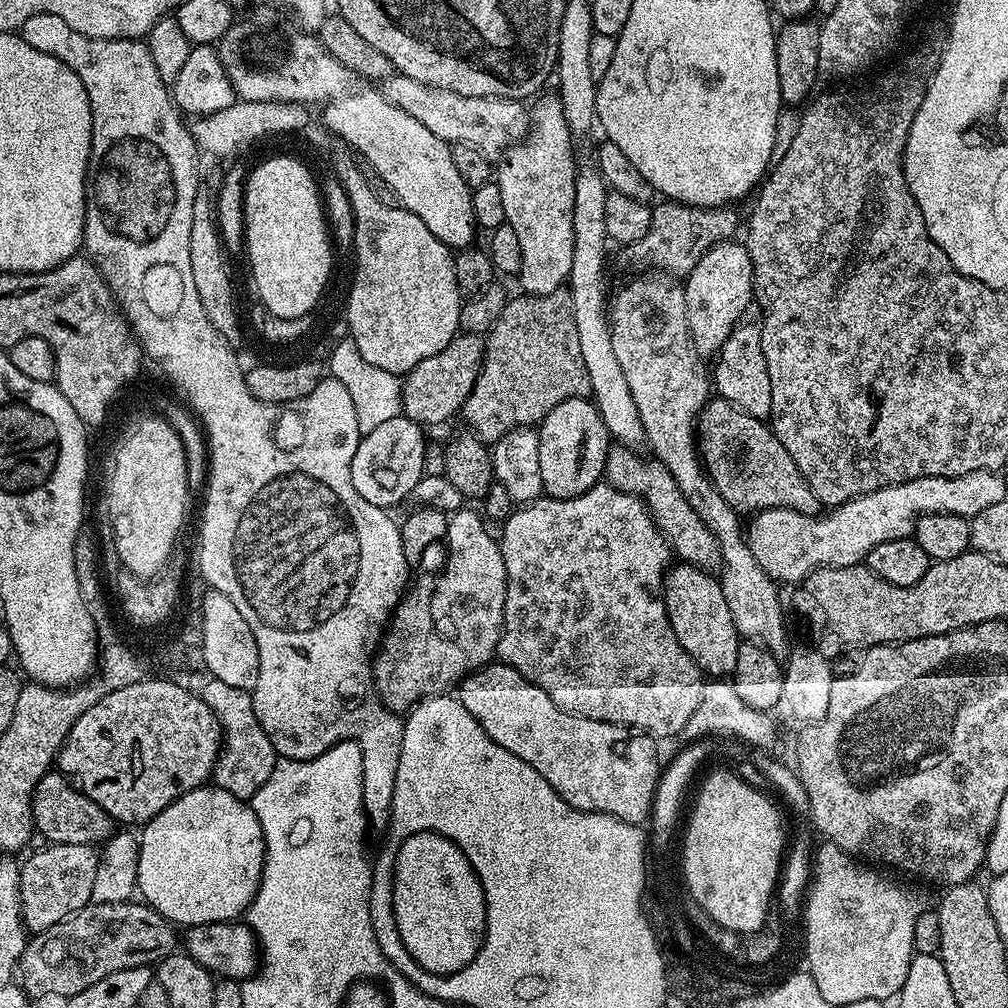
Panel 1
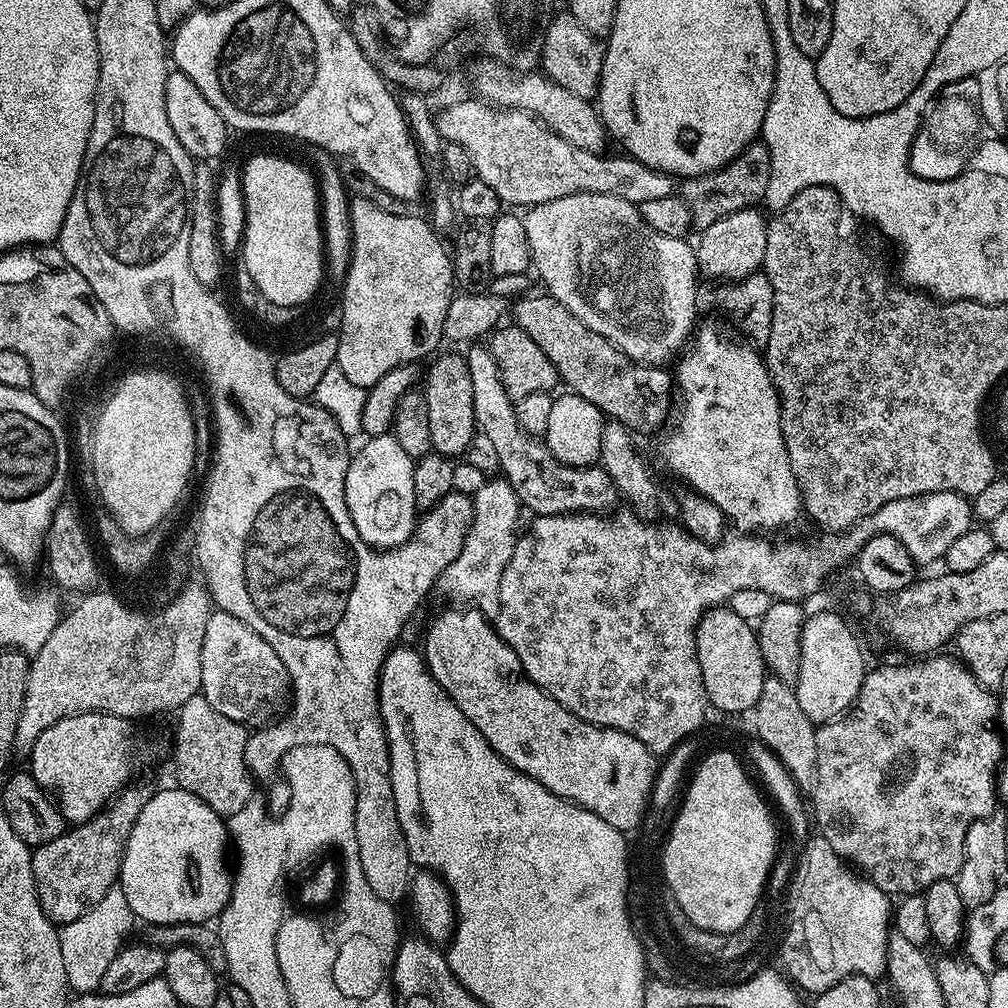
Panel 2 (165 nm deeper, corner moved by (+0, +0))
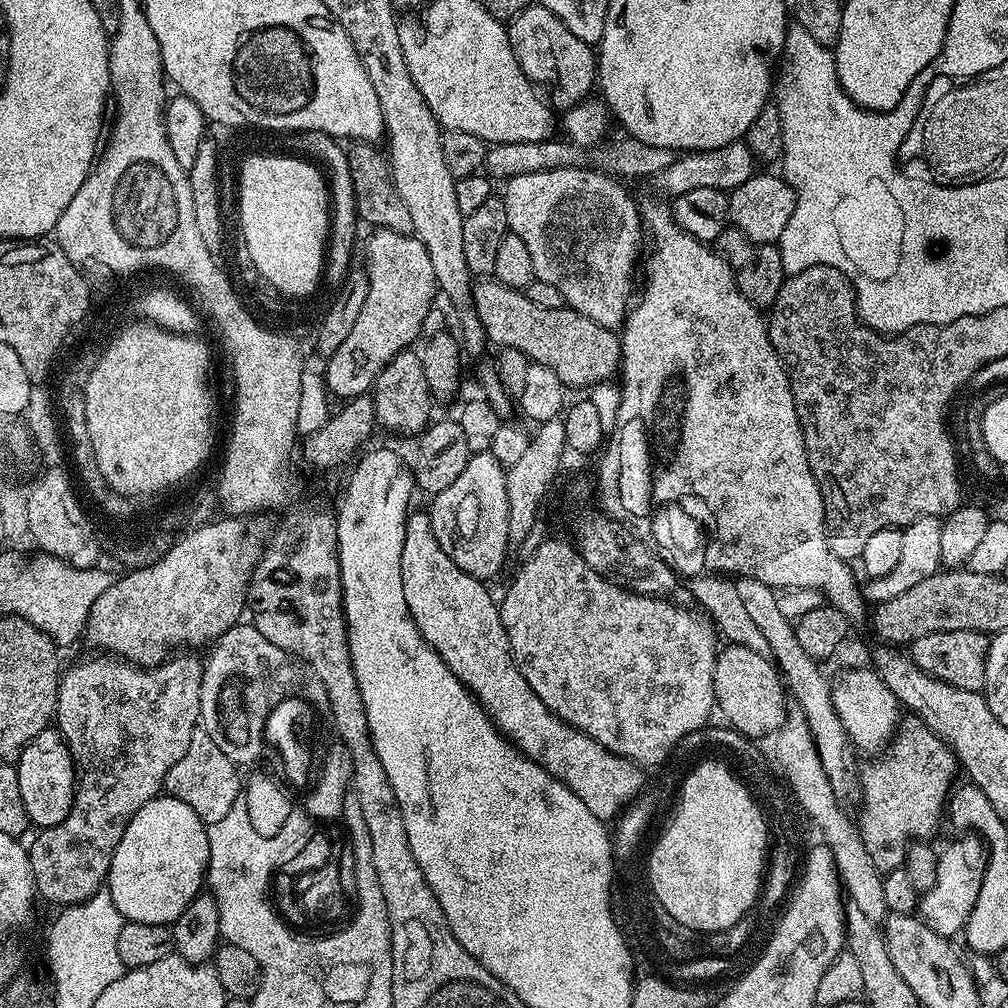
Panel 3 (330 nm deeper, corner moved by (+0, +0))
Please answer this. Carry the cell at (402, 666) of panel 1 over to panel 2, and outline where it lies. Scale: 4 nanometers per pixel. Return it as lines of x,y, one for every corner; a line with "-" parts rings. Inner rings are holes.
488,478
485,484
472,497
472,525
464,539
462,552
440,576
438,592
456,606
471,606
492,618
500,610
500,583
502,582
502,570
506,562
510,562
510,554
514,554
514,546
518,539
516,527
520,524
520,512
522,505
520,499
514,494
514,490
503,478

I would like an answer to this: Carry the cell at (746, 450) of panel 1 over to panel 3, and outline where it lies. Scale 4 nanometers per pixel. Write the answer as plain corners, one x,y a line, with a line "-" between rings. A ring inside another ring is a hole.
480,278
472,285
472,305
484,327
484,335
500,348
522,350
533,364
546,366
546,370
554,370
558,378
564,383
565,389
583,388
589,390
595,384
615,377
620,371
620,337
615,331
606,326
598,326
590,318
578,314
570,307
545,310
543,306
534,306
530,298
524,296
523,291
507,288
495,278

